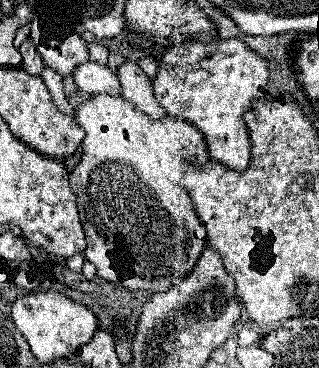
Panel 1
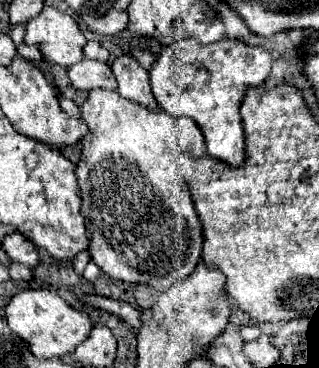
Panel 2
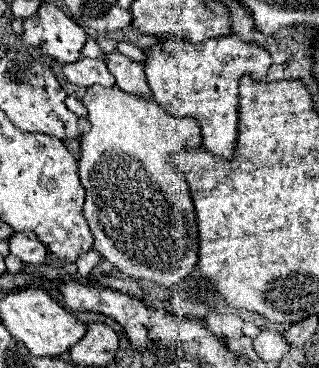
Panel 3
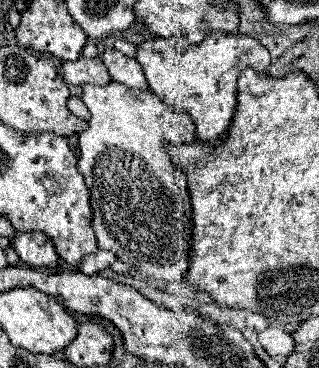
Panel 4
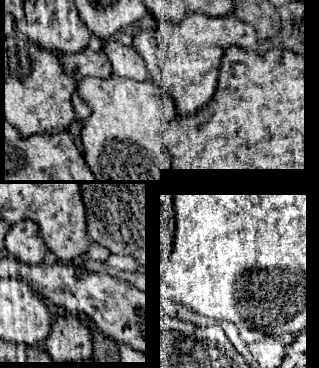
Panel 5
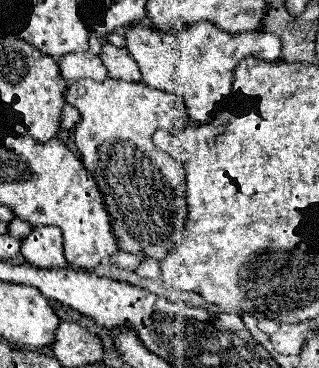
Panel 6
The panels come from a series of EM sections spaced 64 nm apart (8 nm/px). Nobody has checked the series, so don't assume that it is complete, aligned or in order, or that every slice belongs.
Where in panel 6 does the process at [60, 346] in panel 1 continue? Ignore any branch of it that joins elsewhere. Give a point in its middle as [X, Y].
[23, 316]

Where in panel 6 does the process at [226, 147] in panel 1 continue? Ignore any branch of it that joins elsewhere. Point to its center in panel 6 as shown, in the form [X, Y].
[198, 65]

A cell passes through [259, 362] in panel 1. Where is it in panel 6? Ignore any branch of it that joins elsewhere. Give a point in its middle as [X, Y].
[289, 340]

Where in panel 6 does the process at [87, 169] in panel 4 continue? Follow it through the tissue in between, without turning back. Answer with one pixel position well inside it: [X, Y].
[143, 189]

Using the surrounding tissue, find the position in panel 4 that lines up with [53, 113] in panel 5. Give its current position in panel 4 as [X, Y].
[48, 118]

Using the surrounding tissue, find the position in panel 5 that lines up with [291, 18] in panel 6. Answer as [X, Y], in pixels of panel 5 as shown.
[275, 2]

